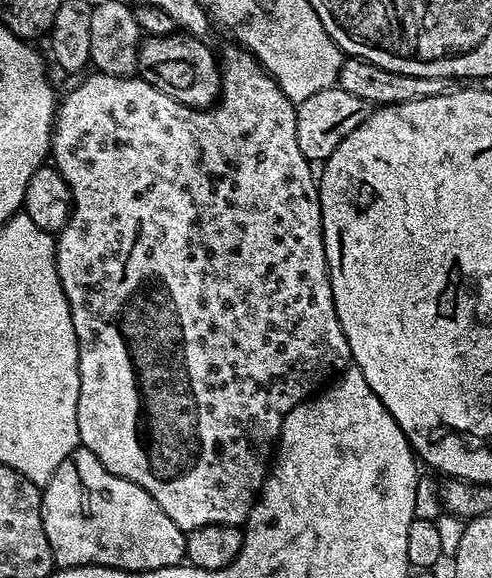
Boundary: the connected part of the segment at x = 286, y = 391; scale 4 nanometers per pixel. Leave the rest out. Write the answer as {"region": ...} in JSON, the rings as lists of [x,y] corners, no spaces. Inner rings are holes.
{"region":[[[230,46],[224,49],[223,55],[221,51],[223,85],[221,98],[218,100],[217,105],[204,108],[183,105],[181,101],[173,101],[173,97],[169,97],[169,93],[163,88],[155,86],[148,79],[144,79],[135,73],[132,75],[91,73],[93,75],[88,74],[83,77],[88,77],[88,79],[81,80],[64,99],[62,96],[58,100],[55,125],[51,129],[50,158],[53,160],[53,166],[59,171],[71,190],[71,215],[68,217],[67,224],[58,232],[55,244],[55,260],[61,277],[61,285],[65,289],[65,297],[69,301],[69,309],[73,317],[73,329],[77,333],[77,341],[79,342],[79,396],[77,397],[79,442],[85,449],[89,449],[89,453],[93,453],[97,457],[97,461],[101,461],[101,465],[105,465],[105,469],[109,469],[109,473],[125,477],[129,481],[133,481],[145,488],[155,498],[157,505],[161,505],[161,509],[165,509],[165,513],[169,513],[169,517],[173,517],[175,524],[184,533],[196,531],[198,527],[208,527],[213,523],[239,525],[246,520],[247,515],[251,512],[252,505],[259,497],[259,492],[263,490],[263,480],[267,477],[269,464],[273,459],[272,451],[276,446],[279,430],[283,428],[283,418],[298,403],[312,398],[332,377],[346,371],[352,362],[349,341],[345,337],[345,333],[341,329],[341,321],[337,317],[331,278],[327,272],[317,175],[316,172],[311,172],[311,167],[313,167],[312,160],[307,159],[305,153],[301,153],[301,145],[297,145],[296,104],[292,103],[289,97],[285,97],[285,93],[279,88],[275,78],[244,47]]]}

